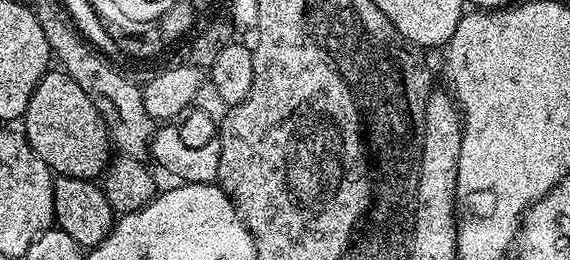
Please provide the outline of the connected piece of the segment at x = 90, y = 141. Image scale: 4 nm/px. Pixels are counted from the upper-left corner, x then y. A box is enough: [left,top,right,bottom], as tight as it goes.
[22,68,114,180]

